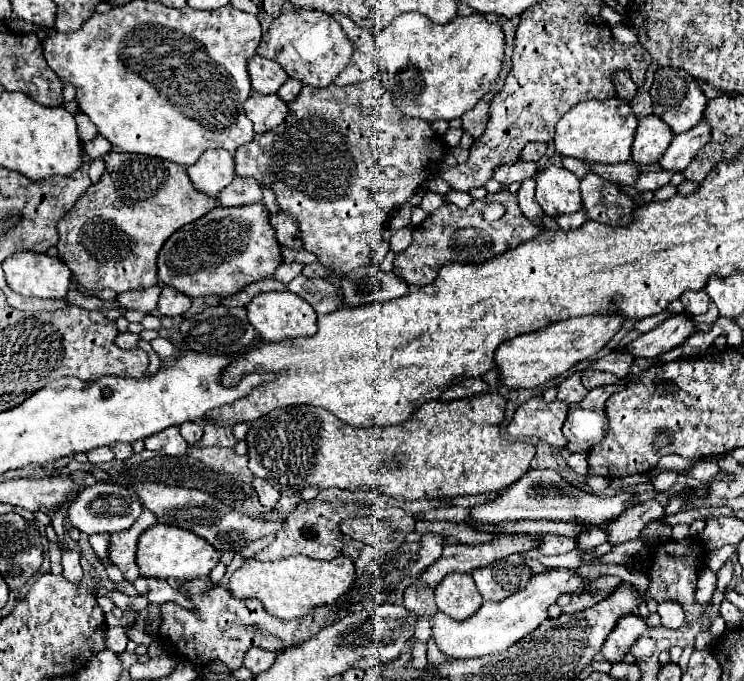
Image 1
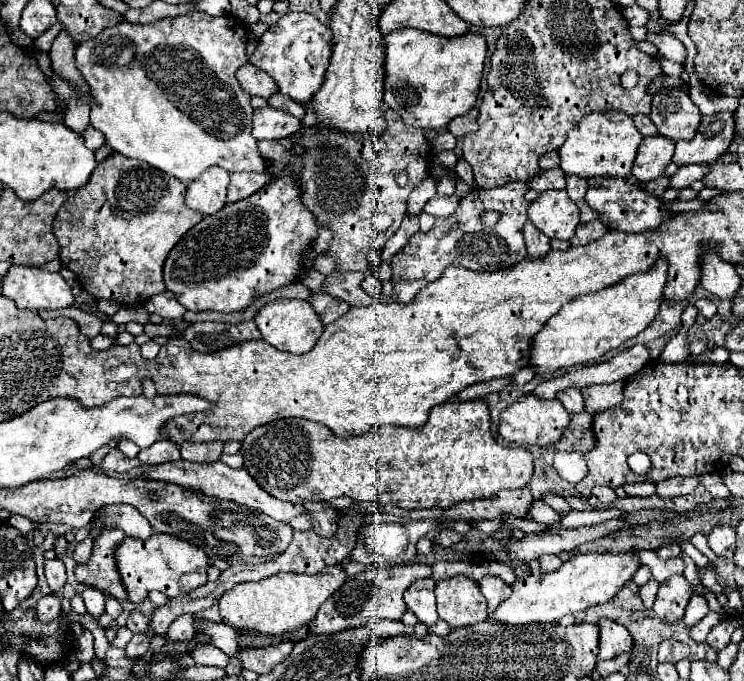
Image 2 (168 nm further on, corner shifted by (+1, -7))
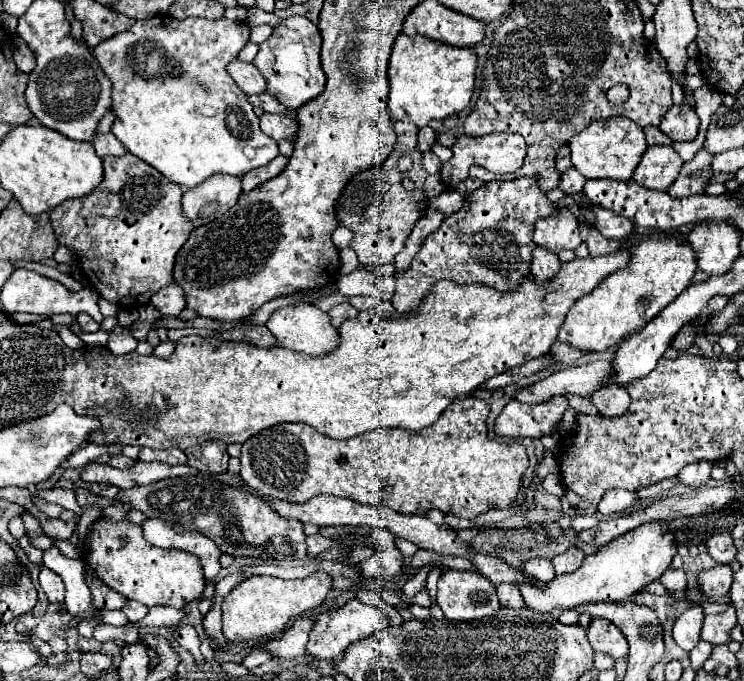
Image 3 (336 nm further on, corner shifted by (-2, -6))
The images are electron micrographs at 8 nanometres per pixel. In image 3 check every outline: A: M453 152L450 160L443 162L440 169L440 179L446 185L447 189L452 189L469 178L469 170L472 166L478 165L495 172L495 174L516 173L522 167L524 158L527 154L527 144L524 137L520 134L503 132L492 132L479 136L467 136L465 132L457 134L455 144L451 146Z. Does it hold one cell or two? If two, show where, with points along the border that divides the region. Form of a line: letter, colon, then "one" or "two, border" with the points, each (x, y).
A: one

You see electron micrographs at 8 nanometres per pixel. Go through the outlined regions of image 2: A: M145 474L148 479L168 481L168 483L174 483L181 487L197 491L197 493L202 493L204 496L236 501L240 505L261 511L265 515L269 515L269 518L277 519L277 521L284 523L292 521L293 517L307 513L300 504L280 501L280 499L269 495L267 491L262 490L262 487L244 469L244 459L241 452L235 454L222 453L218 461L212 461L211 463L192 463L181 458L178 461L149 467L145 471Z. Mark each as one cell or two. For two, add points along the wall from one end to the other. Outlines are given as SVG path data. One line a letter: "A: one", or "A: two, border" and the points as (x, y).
A: two, border (219, 460), (232, 468), (243, 468)

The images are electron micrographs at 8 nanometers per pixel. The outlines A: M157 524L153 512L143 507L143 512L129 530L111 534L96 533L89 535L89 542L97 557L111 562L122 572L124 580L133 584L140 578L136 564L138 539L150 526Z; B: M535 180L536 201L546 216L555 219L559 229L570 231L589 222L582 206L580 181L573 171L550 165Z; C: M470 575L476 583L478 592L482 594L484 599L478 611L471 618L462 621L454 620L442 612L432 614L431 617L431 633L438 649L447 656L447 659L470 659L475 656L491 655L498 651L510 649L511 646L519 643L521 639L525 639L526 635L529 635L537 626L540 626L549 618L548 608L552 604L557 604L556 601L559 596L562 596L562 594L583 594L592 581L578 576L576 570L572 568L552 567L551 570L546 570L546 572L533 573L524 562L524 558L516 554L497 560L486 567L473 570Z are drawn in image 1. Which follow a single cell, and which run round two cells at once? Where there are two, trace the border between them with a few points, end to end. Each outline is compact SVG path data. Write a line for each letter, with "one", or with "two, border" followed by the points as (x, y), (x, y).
A: two, border (110, 534), (107, 557), (111, 561)
B: two, border (582, 209), (571, 213), (563, 213), (555, 219)
C: two, border (533, 573), (525, 586), (520, 590), (497, 601), (484, 601)

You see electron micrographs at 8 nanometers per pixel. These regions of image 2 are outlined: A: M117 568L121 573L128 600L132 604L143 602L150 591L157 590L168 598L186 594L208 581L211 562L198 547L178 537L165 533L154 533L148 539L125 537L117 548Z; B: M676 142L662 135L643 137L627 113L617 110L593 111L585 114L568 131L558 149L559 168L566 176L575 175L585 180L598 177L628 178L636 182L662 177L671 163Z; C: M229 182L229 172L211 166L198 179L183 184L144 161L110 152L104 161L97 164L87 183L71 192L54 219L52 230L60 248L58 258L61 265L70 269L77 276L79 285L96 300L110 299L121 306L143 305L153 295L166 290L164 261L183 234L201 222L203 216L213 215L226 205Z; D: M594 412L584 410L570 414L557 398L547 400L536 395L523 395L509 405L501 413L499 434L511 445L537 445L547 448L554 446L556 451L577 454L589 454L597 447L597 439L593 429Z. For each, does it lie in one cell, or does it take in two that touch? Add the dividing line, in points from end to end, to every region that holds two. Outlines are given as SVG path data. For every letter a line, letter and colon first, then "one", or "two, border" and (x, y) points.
A: one
B: two, border (644, 137), (640, 141), (634, 156), (631, 166), (631, 178)
C: two, border (186, 184), (184, 202), (190, 208), (204, 215)
D: two, border (570, 414), (568, 424), (554, 445)

